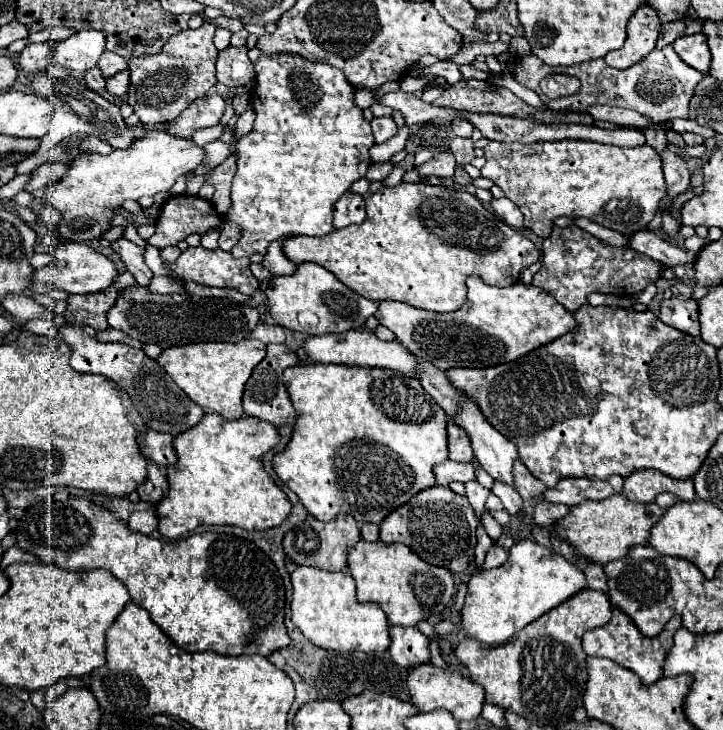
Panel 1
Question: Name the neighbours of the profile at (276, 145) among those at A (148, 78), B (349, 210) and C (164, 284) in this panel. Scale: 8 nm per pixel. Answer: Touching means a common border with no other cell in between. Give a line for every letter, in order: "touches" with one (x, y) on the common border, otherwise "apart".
A: apart
B: touches (332, 207)
C: apart

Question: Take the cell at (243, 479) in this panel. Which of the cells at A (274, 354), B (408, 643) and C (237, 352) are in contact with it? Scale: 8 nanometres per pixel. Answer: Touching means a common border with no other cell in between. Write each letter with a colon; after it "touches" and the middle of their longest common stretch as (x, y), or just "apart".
A: touches (262, 420)
B: apart
C: touches (223, 416)

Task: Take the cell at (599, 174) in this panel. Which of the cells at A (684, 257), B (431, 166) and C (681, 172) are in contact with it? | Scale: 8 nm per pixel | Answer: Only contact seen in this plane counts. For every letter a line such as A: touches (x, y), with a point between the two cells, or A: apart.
A: touches (637, 232)
B: apart
C: touches (664, 179)

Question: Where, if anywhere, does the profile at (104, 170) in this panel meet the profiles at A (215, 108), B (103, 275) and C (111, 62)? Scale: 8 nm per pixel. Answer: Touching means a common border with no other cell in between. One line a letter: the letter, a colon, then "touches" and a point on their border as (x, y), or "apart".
A: touches (177, 136)
B: touches (76, 241)
C: apart

